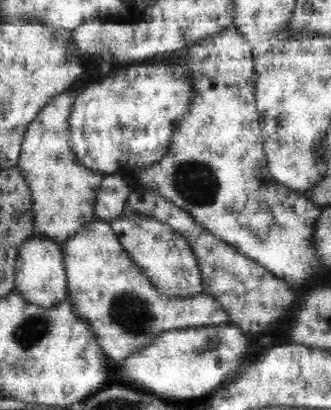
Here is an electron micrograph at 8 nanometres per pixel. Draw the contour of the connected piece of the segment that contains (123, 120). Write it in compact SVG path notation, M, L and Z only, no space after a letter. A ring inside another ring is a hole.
M177 63L141 64L129 66L117 76L105 76L100 82L91 83L80 90L73 102L69 114L69 143L77 161L85 168L103 175L111 175L121 170L133 170L133 165L139 168L155 166L159 162L173 140L173 130L177 122L189 112L193 100L193 83L187 71Z

